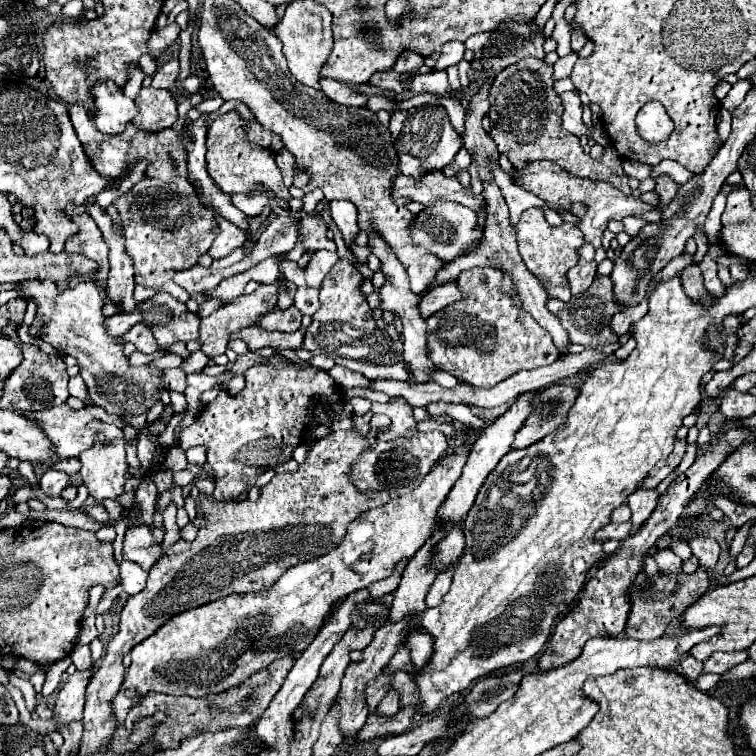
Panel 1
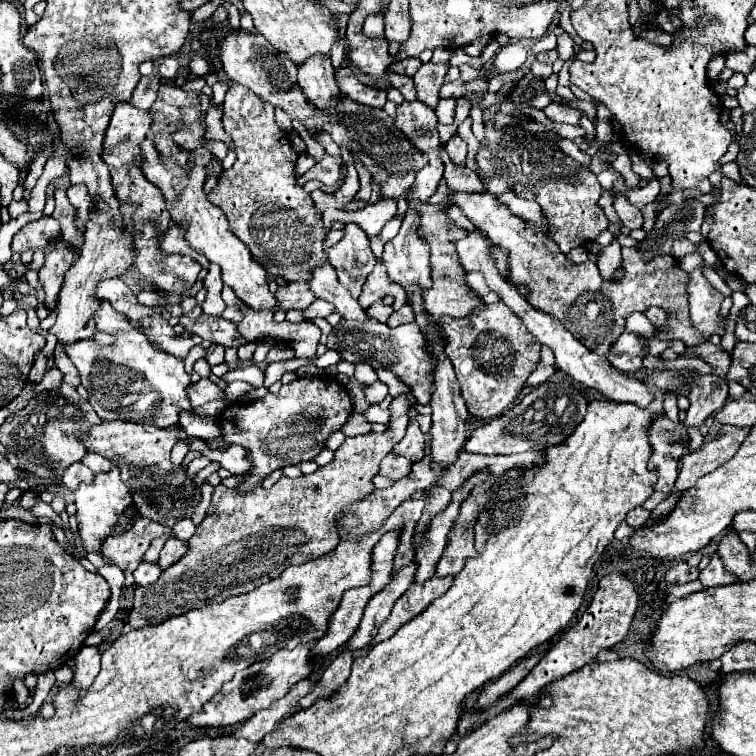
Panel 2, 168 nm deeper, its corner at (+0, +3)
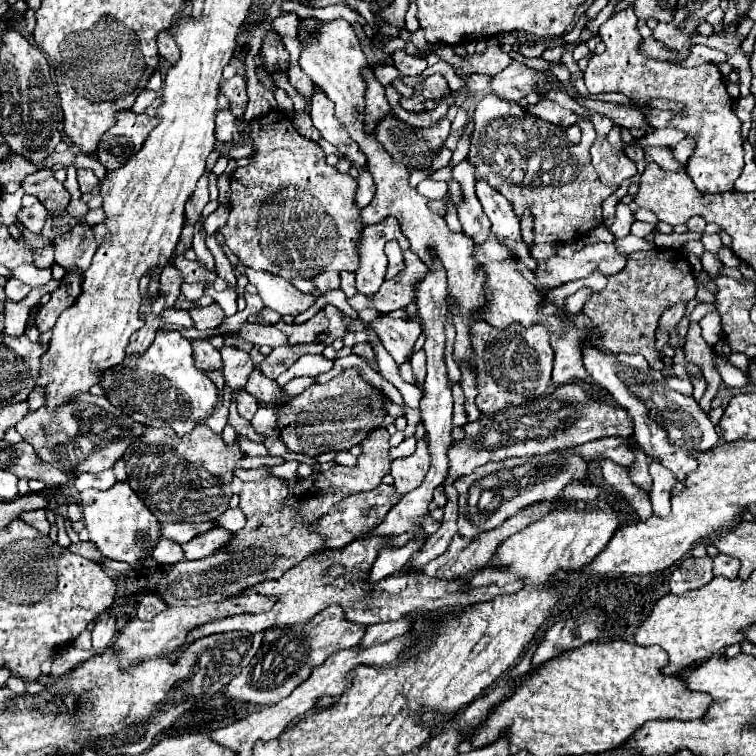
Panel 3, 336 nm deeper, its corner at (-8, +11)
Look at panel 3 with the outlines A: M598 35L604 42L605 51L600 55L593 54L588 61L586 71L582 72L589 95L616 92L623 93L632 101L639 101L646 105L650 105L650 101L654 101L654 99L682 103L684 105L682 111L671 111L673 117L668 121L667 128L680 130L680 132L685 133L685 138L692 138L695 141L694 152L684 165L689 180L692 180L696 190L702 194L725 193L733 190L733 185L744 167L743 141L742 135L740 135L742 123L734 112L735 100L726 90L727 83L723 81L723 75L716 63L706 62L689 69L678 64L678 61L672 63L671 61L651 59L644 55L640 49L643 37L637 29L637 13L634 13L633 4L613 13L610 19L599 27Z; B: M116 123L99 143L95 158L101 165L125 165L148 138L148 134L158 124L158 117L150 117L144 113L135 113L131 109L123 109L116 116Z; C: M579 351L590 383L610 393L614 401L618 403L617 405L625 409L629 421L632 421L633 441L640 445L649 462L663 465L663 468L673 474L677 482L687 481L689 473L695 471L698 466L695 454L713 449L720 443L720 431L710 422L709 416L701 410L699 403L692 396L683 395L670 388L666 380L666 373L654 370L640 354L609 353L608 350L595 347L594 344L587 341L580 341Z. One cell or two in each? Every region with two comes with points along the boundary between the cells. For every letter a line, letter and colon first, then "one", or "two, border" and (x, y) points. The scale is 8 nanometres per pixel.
A: one
B: one
C: one

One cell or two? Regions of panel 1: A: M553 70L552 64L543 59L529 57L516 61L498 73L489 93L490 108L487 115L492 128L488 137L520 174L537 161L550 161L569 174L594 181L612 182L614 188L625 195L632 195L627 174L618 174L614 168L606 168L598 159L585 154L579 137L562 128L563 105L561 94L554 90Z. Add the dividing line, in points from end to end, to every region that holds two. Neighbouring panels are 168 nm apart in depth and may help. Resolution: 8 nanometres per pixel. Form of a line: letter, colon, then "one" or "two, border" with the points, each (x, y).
A: one

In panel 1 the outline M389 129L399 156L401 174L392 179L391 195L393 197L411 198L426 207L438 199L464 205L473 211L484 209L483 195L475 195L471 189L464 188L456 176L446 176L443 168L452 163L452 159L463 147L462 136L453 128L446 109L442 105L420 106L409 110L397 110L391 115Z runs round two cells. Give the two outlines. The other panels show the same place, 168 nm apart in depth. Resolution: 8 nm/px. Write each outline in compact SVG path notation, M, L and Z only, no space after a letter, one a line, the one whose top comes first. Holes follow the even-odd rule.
M442 105L420 106L409 110L397 110L391 115L389 129L399 156L401 174L419 179L427 172L441 171L463 147L462 136L453 128L446 109Z
M431 171L419 179L400 174L392 179L391 195L393 197L411 198L426 207L438 199L464 205L473 211L484 209L483 195L475 195L471 189L464 188L456 176L446 176L442 171Z

